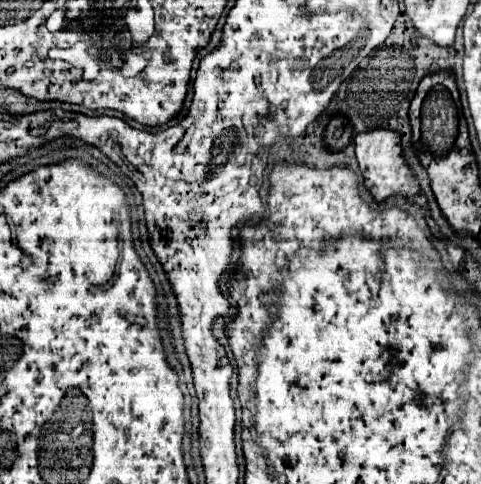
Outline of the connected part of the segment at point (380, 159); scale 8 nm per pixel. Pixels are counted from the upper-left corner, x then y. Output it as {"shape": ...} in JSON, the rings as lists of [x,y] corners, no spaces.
{"shape":[[[373,130],[365,134],[357,134],[355,138],[355,156],[359,162],[359,170],[365,180],[365,188],[371,192],[375,202],[385,202],[391,196],[403,196],[411,200],[419,194],[419,182],[415,180],[413,172],[405,164],[399,146],[399,134],[391,130]]]}

